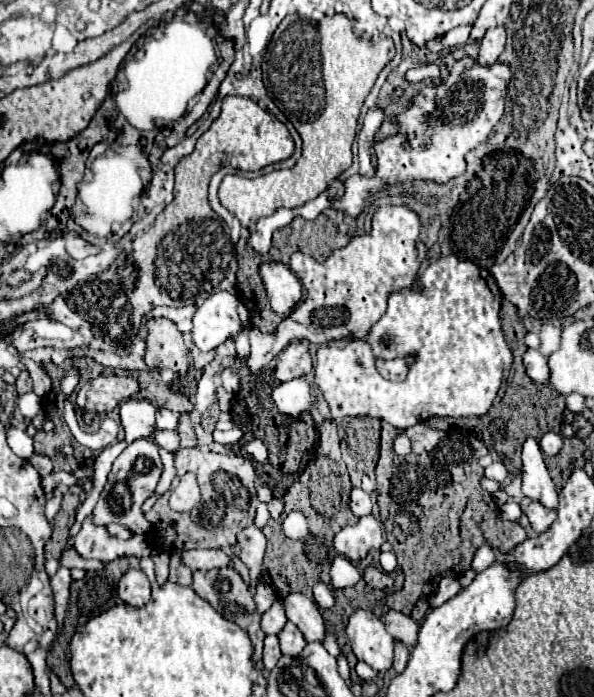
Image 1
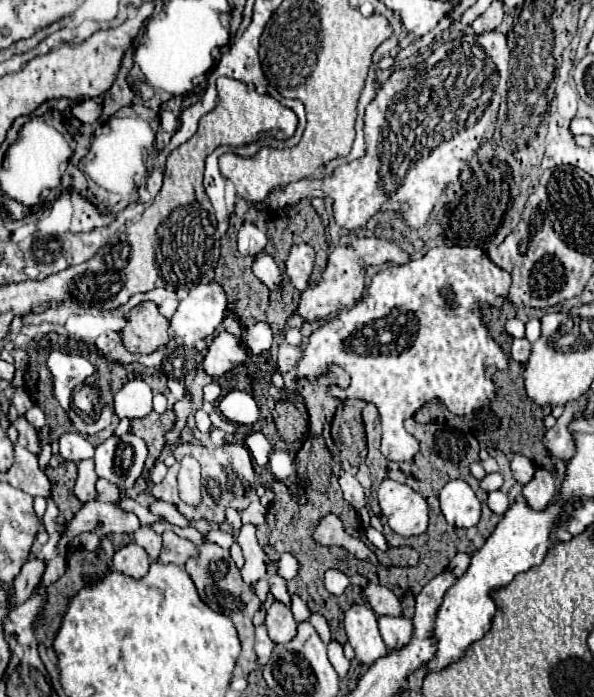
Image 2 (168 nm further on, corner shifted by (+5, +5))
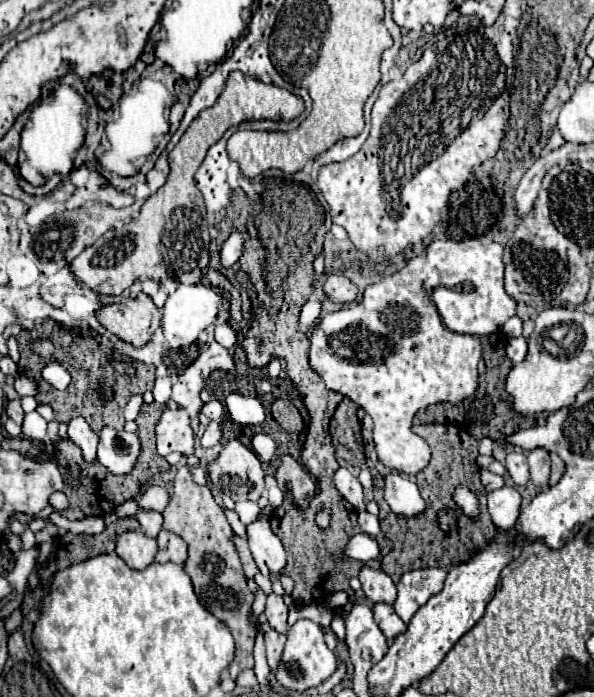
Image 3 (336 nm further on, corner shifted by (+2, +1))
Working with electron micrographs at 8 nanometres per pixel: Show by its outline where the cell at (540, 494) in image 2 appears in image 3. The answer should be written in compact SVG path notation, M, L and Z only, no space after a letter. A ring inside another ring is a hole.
M533 448L527 458L531 466L531 482L535 484L535 488L545 488L549 482L549 450Z

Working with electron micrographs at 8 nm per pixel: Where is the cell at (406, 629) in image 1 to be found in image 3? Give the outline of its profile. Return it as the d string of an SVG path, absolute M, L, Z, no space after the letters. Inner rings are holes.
M363 566L359 572L359 580L361 580L365 596L371 602L387 602L387 604L395 602L397 588L383 570L373 570L369 566Z

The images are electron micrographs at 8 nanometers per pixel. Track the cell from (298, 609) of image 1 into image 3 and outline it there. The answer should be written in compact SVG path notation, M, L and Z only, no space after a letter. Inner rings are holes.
M265 514L247 524L247 544L261 574L277 578L281 574L281 568L285 568L285 550L281 540L273 534L269 518Z

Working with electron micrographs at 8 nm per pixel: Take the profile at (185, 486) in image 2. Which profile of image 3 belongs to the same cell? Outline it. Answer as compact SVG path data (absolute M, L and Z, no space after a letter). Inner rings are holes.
M181 466L175 474L173 482L173 498L169 506L163 510L165 524L163 528L179 534L189 544L189 558L185 560L185 570L193 580L195 594L199 602L217 616L233 634L235 638L235 658L229 664L231 678L237 678L241 670L253 668L253 642L255 642L255 628L249 620L249 610L253 604L253 592L247 588L247 578L233 544L233 530L215 502L209 486L197 486L191 478L187 466Z

